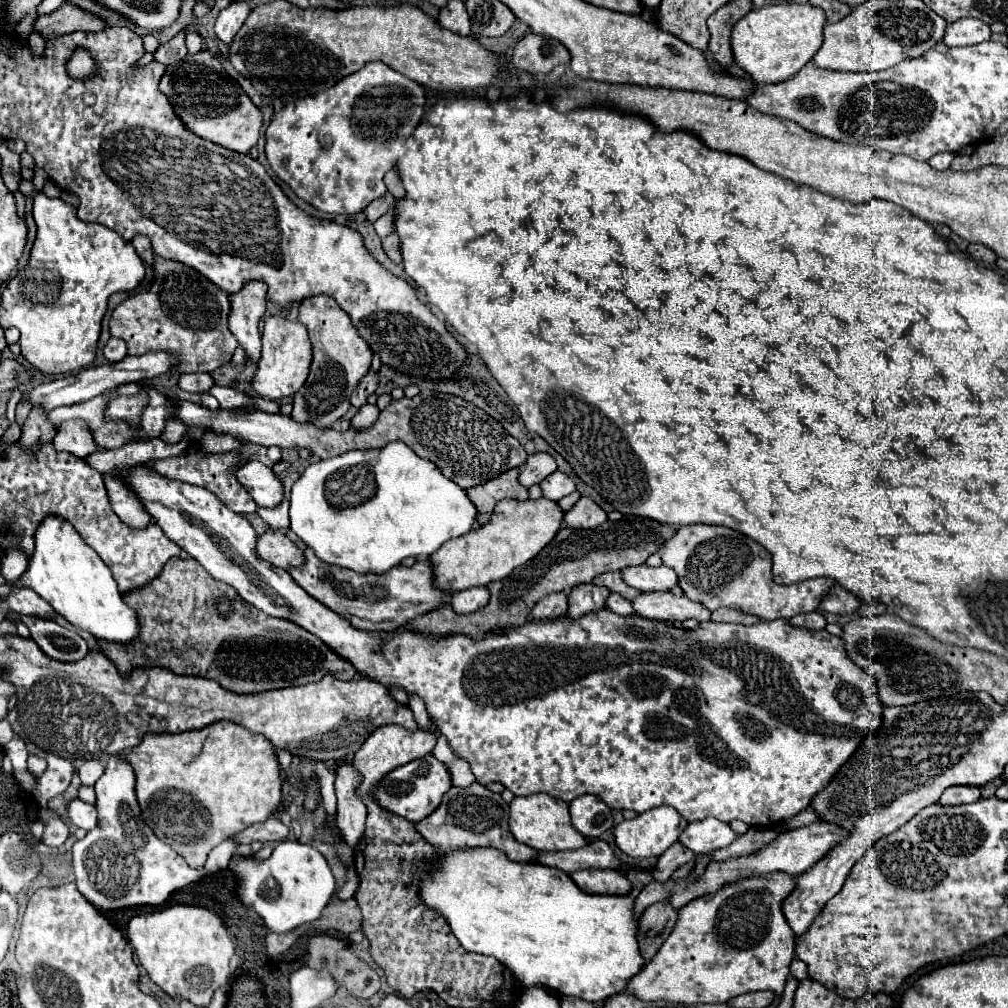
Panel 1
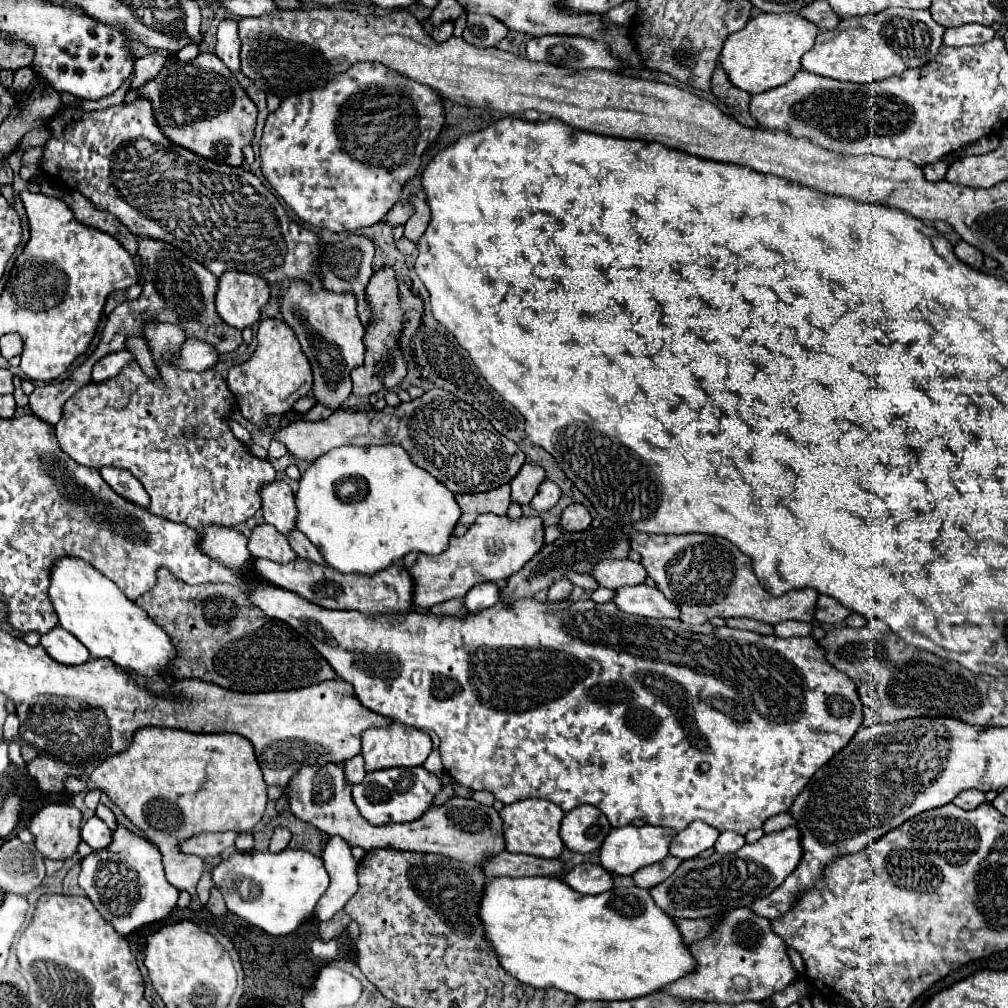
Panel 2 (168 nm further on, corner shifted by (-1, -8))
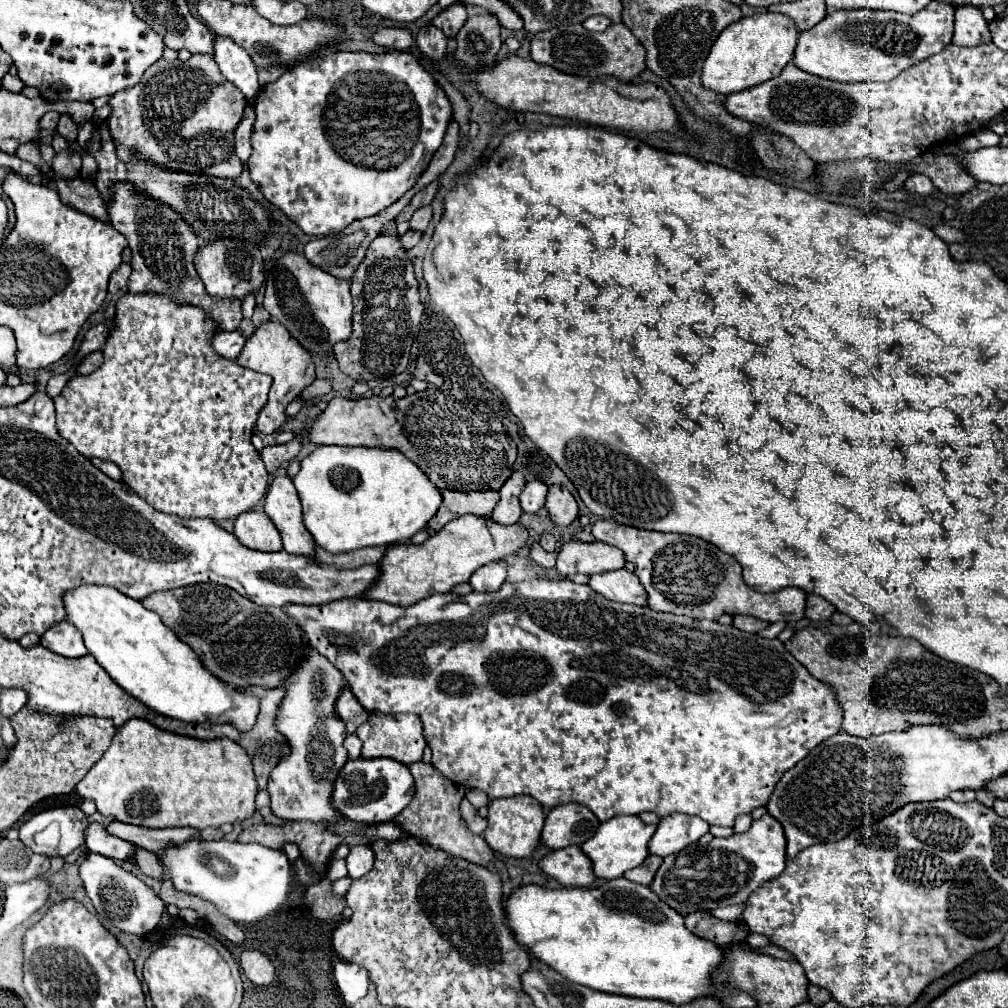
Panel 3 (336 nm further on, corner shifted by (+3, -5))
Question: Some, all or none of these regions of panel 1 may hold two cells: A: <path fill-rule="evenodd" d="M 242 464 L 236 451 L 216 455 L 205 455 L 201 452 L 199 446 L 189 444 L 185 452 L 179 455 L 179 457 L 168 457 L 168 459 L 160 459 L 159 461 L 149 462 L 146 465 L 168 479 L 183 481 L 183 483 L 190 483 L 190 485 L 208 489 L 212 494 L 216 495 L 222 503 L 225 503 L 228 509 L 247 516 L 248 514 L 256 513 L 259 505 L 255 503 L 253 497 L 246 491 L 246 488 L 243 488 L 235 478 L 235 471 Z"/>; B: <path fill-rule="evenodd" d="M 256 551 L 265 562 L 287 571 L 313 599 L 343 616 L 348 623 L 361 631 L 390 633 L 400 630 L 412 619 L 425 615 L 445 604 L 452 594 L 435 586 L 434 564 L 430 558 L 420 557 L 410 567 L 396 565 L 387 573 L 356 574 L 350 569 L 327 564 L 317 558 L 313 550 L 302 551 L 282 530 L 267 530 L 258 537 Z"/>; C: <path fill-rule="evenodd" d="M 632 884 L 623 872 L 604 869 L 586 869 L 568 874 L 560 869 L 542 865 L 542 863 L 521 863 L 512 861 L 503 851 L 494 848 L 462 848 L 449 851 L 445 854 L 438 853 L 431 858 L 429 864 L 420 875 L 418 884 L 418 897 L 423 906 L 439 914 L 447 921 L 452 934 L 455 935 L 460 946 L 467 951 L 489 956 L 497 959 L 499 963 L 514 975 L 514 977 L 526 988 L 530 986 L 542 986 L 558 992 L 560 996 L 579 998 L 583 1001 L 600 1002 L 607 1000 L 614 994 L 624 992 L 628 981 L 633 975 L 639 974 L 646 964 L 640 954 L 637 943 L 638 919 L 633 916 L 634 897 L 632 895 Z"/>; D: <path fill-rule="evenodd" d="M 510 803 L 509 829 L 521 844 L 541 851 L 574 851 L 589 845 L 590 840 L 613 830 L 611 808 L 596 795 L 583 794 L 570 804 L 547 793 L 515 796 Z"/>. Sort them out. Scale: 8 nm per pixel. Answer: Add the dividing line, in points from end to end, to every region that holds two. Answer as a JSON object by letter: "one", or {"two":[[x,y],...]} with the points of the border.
{"A":"one","B":{"two":[[304,551],[305,560],[302,565],[291,568],[289,571]]},"C":{"two":[[570,874],[570,878],[583,891],[589,894],[631,895]]},"D":{"two":[[569,804],[568,812],[571,824],[590,839]]}}

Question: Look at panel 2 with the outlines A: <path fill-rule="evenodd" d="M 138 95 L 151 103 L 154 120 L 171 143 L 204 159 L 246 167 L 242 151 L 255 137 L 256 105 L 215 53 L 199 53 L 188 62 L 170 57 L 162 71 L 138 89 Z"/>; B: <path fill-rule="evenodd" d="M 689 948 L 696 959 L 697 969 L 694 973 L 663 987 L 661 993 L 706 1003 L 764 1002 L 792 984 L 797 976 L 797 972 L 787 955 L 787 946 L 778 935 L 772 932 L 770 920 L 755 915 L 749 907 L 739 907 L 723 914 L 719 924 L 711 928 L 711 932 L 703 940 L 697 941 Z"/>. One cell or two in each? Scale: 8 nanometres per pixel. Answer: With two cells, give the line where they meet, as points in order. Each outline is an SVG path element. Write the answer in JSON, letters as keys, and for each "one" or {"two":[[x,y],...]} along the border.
{"A":"one","B":"one"}

